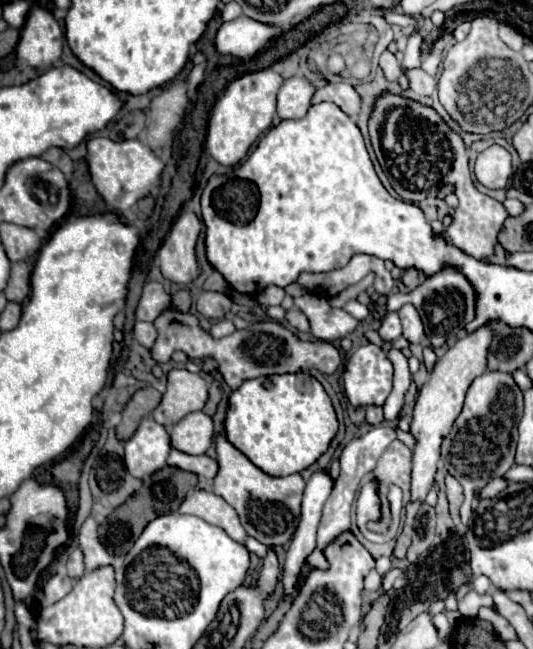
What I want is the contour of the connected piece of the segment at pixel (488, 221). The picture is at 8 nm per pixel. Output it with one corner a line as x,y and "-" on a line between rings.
385,92
373,104
373,112
369,116
369,136
383,174
403,200
415,202
415,192
425,192
425,174
441,174
443,184
453,184
459,206
455,208
453,222
447,228
451,244
477,260
493,256
497,234
509,214
501,202
475,188
463,138
453,132
433,108

